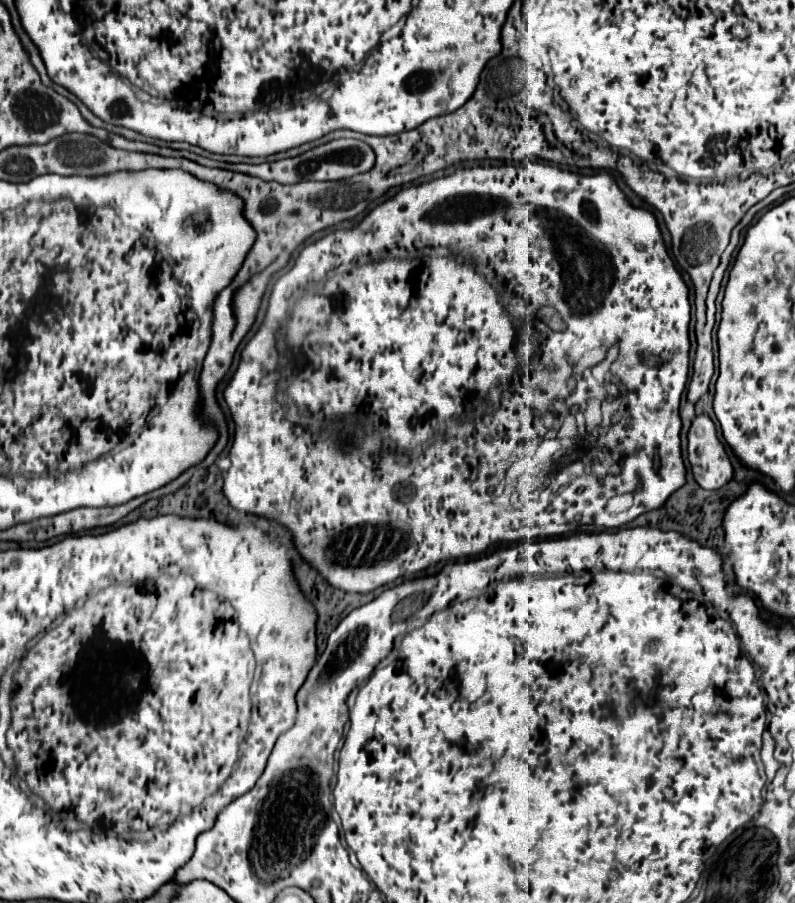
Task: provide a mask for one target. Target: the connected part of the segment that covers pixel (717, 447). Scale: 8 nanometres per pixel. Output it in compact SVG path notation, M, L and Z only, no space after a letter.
M696 416L692 422L692 428L688 432L688 460L692 464L692 472L696 482L706 490L722 488L732 478L732 464L726 454L724 444L718 440L716 426L710 420L710 416Z

